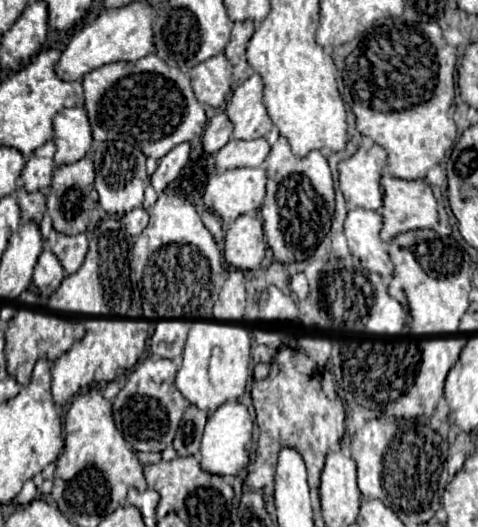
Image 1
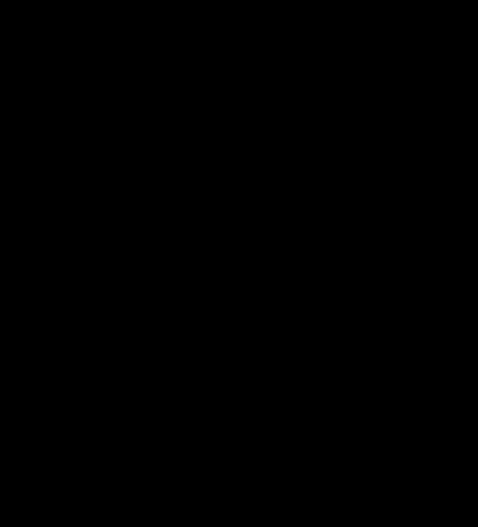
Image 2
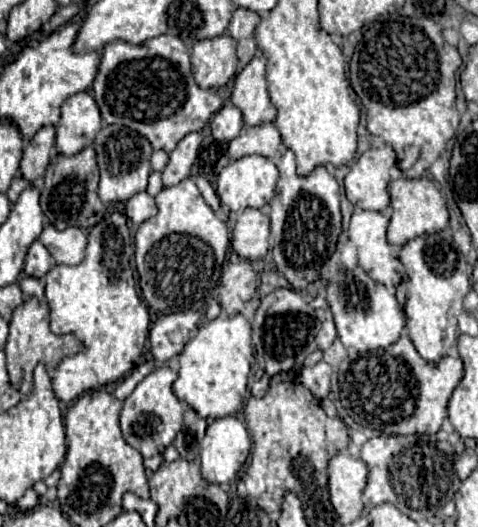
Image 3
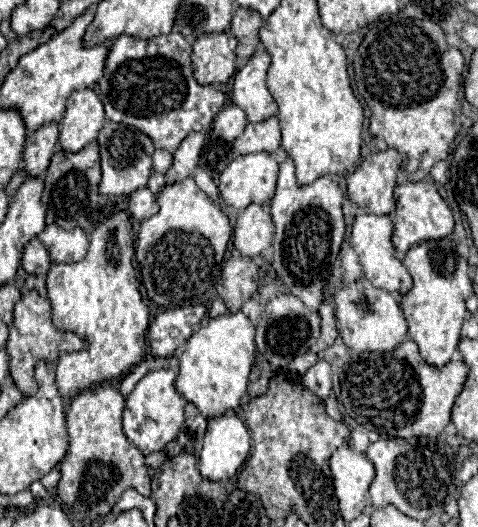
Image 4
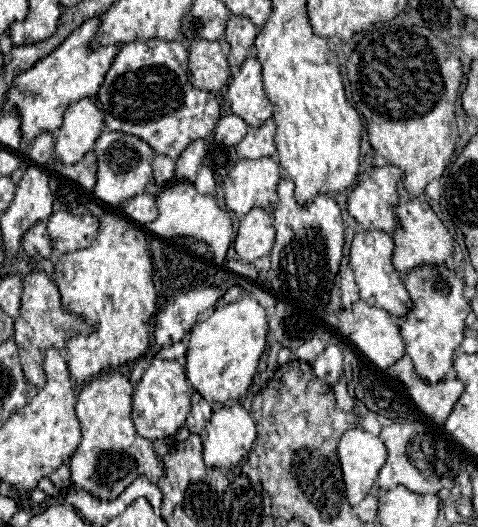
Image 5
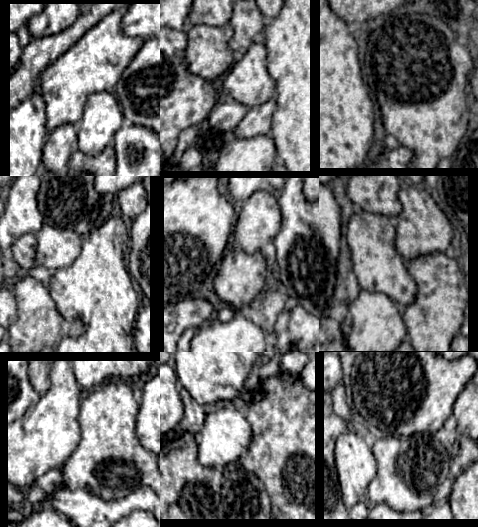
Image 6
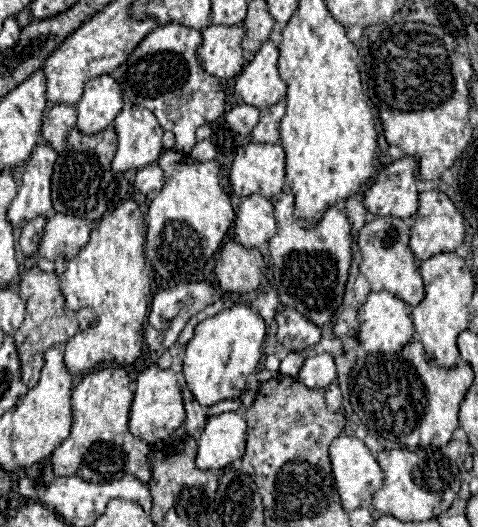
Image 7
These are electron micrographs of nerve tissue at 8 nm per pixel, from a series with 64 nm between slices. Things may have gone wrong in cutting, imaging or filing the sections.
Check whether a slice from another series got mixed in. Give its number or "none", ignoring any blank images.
none

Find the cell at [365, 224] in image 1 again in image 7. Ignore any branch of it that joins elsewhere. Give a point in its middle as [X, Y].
[385, 258]

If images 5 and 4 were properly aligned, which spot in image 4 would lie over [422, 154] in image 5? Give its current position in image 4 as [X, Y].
[428, 141]

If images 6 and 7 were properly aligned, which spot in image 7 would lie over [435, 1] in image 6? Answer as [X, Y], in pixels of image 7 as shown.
[432, 7]

